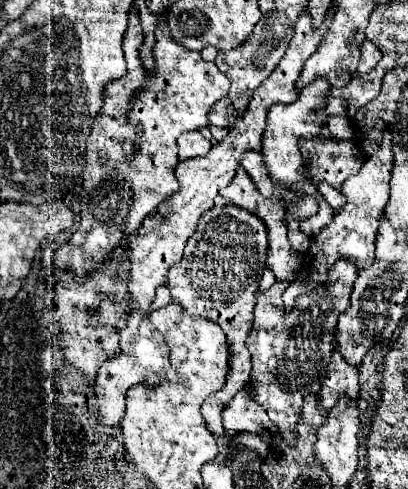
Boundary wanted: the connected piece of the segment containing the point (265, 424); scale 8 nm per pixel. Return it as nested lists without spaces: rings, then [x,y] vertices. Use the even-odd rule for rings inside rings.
[[[246,386],[226,406],[226,410],[222,414],[224,430],[230,436],[236,436],[240,432],[258,434],[268,444],[270,442],[282,442],[278,428],[272,424],[272,420],[264,412],[264,408],[260,404],[256,404],[256,400],[250,398],[250,392],[252,392],[252,388]]]

